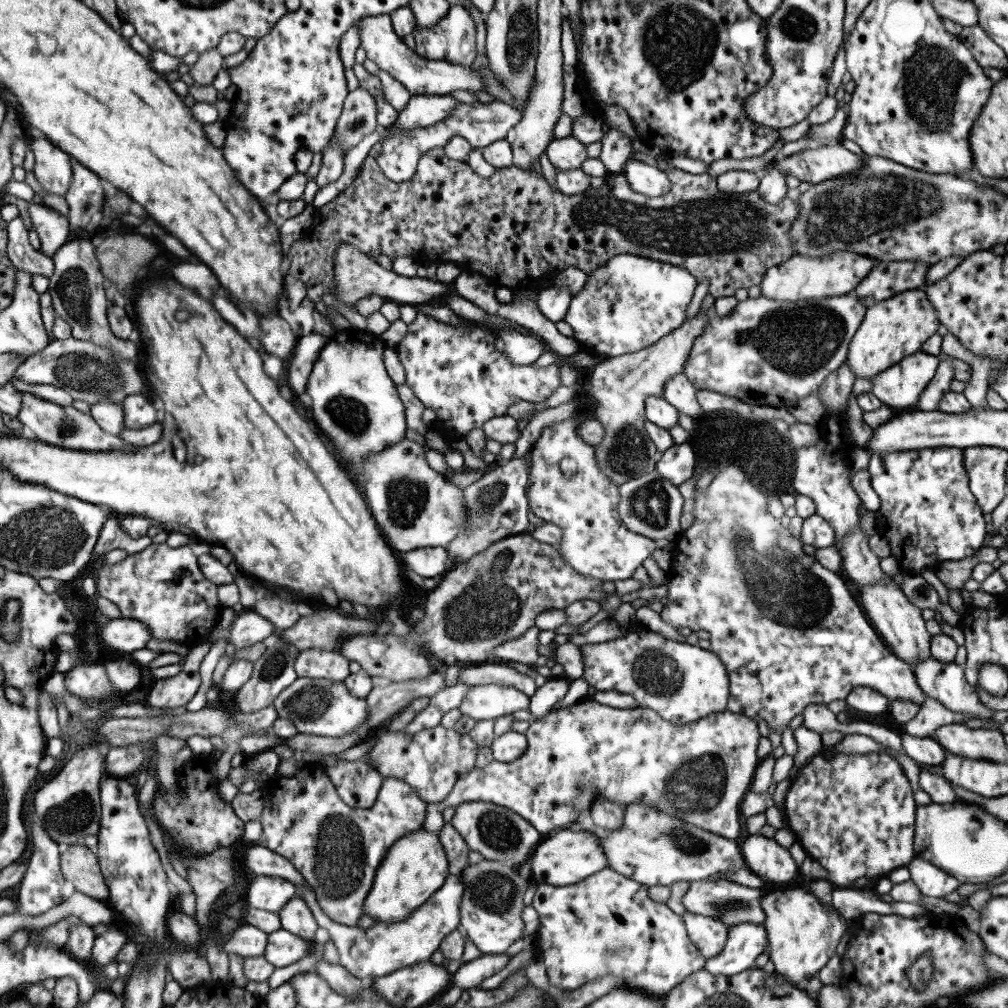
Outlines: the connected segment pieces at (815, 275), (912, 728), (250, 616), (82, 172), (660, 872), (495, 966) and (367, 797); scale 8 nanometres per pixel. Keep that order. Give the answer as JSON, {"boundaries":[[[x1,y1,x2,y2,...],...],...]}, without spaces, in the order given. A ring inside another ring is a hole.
{"boundaries":[[[835,249,819,257,794,254,780,265,765,270,762,283,759,285,759,295,775,300,797,302,807,298,848,294,865,279,866,274,869,274,869,270,877,263,877,259,873,257,847,250]],[[924,697,917,714,902,726,902,731,915,738,931,737,933,731,949,723,962,723,967,713,953,712,937,700]],[[245,610,233,618,230,624,229,642,235,649,248,647,262,642,275,631,269,622,259,617,253,610]],[[72,160,71,172,72,177,63,196,68,206,67,220,71,228,83,228,99,213,103,188,100,178,75,160]],[[641,801,621,807,623,823,619,829,609,831,594,825,587,831,597,834,607,868,625,878,632,878,647,887,669,887,677,880,689,882,706,879,713,874,735,871,744,864,734,839,704,831,673,815,658,814,653,807,643,805]],[[503,953,496,955,481,954,475,960,463,962,451,976,451,987,459,987,462,991,478,987,481,981,498,974,504,968,504,964,509,963,509,960,509,955]],[[340,760,330,768,321,767,321,770,347,806,368,809,373,805,383,778,366,762]]]}

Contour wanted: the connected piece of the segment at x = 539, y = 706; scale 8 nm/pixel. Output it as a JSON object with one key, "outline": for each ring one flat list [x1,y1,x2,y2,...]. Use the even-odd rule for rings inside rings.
{"outline":[[563,676,551,677,535,689,535,693,529,697,529,707,526,710,533,716,533,721,544,717,549,710,557,707,567,692,569,683]]}

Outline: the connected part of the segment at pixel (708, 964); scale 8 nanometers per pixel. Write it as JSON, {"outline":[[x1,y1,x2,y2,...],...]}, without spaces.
{"outline":[[736,924,726,930,724,947,717,956,706,960,703,970,715,976,731,976,752,969,767,944,763,924]]}

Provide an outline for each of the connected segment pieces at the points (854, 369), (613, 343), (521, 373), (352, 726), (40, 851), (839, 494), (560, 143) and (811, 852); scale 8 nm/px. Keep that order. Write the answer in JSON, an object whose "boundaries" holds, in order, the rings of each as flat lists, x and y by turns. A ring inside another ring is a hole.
{"boundaries":[[[924,289,899,292,865,309,861,324,858,324,857,330,849,340,845,363,851,367,851,373,855,378,871,378,903,357,919,351,921,344,935,334,937,328,937,313,925,296]],[[617,254,611,256,605,266,593,270,587,275,586,286,571,297,569,308,563,316,573,331,572,338,581,343,580,352,589,355,601,353,609,357,637,352,649,346,665,334,673,331,683,323,687,314,687,305,693,297,696,279,681,266,671,266,659,260,649,260,633,254]],[[417,311,415,319,407,325,405,335,393,348,402,364,405,373,405,384,413,391,413,395,421,401,423,407,431,408,436,414,436,424,447,424,451,427,450,436,462,438,473,428,481,428,483,422,493,416,507,414,508,406,527,400,527,402,541,402,551,394,559,384,559,369,556,362,536,368,533,363,515,365,505,357,505,353,498,352,493,345,496,336,482,323,469,322,452,326]],[[297,677,273,699,273,710,277,717,290,720,297,732,337,738,361,727,367,715,365,698,349,694,343,682,333,680]],[[29,815,31,823,31,856,25,861,27,871,15,887,15,892,19,900,19,913,22,915,43,914,47,909,53,908,61,902,61,888,63,888,64,878,60,872,59,853,57,843,53,842,47,833,40,827,35,818]],[[829,409,825,411,818,425,819,437,807,447,796,448,795,471,793,472,793,489,797,494,811,498,814,502,815,515,823,518,834,531,838,550,843,535,857,526,860,499,850,486,849,460,853,450,858,446,851,442,851,432,847,424,847,409]],[[571,136,551,140,544,154,553,168,561,171,579,169,581,162,588,157,586,146]],[[819,752,813,759,801,769,801,772,795,776,795,780,791,782,785,798,783,798,783,812,787,824,787,828,792,834,801,842,801,847,807,856,815,858,815,860,827,870,827,878,835,884,849,884,845,888,850,887,850,883,861,876,868,877,872,880,886,876,889,872,897,867,905,867,906,864,914,857,913,856,913,835,914,835,914,810,916,804,914,803,914,790,909,784,909,780,904,775,903,769,899,764,885,752,869,752,865,754,857,753,835,753,835,752]]]}

